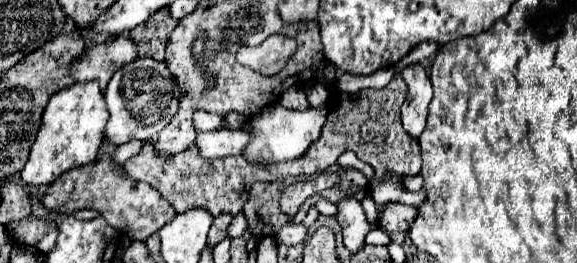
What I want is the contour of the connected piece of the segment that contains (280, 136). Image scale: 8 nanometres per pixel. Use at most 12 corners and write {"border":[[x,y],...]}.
{"border":[[271,104],[253,116],[243,156],[271,164],[303,156],[329,108]]}

